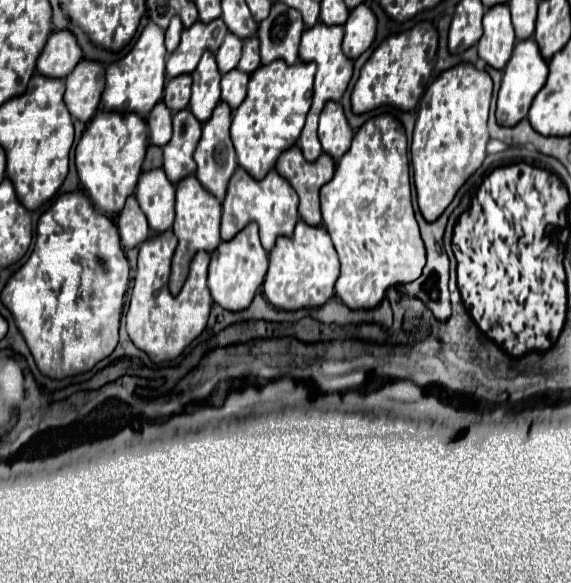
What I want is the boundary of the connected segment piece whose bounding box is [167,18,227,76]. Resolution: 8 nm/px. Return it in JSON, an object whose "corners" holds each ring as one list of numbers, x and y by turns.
{"corners":[[221,18,209,24,195,22,191,28,185,28,181,34,179,48,167,60,167,74,169,76,191,74,197,68,197,62,205,50,217,52,225,34,227,26]]}

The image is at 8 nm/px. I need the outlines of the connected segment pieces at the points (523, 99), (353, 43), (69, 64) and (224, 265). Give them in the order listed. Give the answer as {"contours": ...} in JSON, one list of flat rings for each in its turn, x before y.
{"contours":[[[527,38,527,40,517,42,513,56,503,70,503,82,501,82,501,90,497,98,497,122,503,126,515,126,519,120,523,120,529,112,529,106,535,94,543,88,545,80,547,80,547,62,541,56,535,40]],[[359,4,355,10,351,10,349,20,343,26,345,30,343,52,347,58,351,60,359,58,373,44,375,26,377,26,377,18,365,4]],[[55,30,37,60,37,70,49,78,65,78,81,58,83,54,75,36,69,30]],[[249,224,233,240,221,242,217,250,213,250,207,286,211,290,215,304,219,304,225,310,237,312,251,304,257,288,263,284,265,274,267,274,267,252,259,242,257,224]]]}

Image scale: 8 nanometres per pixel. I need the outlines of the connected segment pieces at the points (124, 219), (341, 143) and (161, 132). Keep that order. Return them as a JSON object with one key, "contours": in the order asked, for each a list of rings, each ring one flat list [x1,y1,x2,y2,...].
{"contours":[[[129,196,127,198,127,204,121,210,119,220,117,220,117,228,119,228,119,234,121,234,121,246,125,250,135,248,137,244,141,244,143,240,149,238,147,218,141,212,135,196]],[[327,102,319,118,319,140,323,150,337,162,351,146,353,130,339,102]],[[157,102,147,118,147,126,151,144,165,146,171,140,171,110,163,102]]]}

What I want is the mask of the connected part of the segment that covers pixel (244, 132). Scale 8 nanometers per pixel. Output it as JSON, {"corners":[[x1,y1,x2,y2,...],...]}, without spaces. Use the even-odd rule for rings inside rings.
{"corners":[[275,60,267,66,259,66,249,78,249,92,243,104,233,112,231,140,237,150,239,166,243,166,255,180,263,180,275,166,279,154,291,148,305,124,305,116,311,108,315,62,295,62,293,66,283,60]]}

